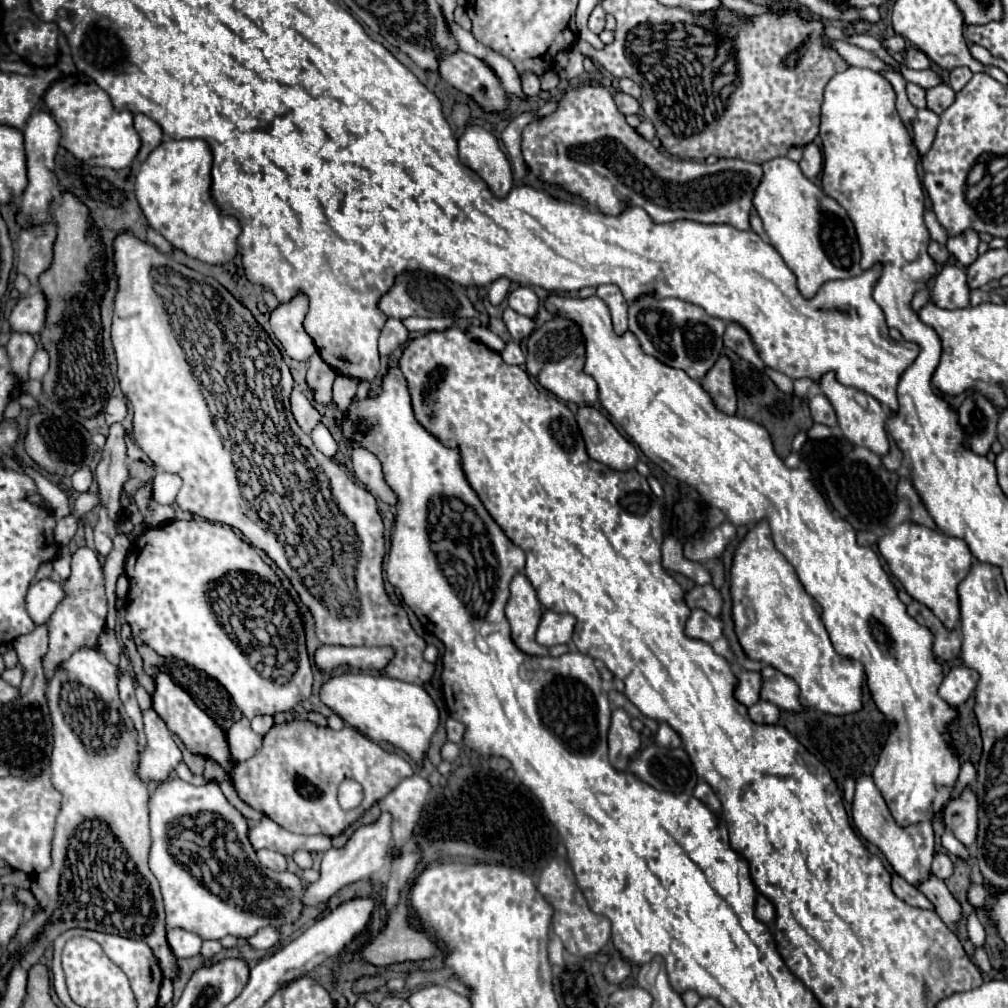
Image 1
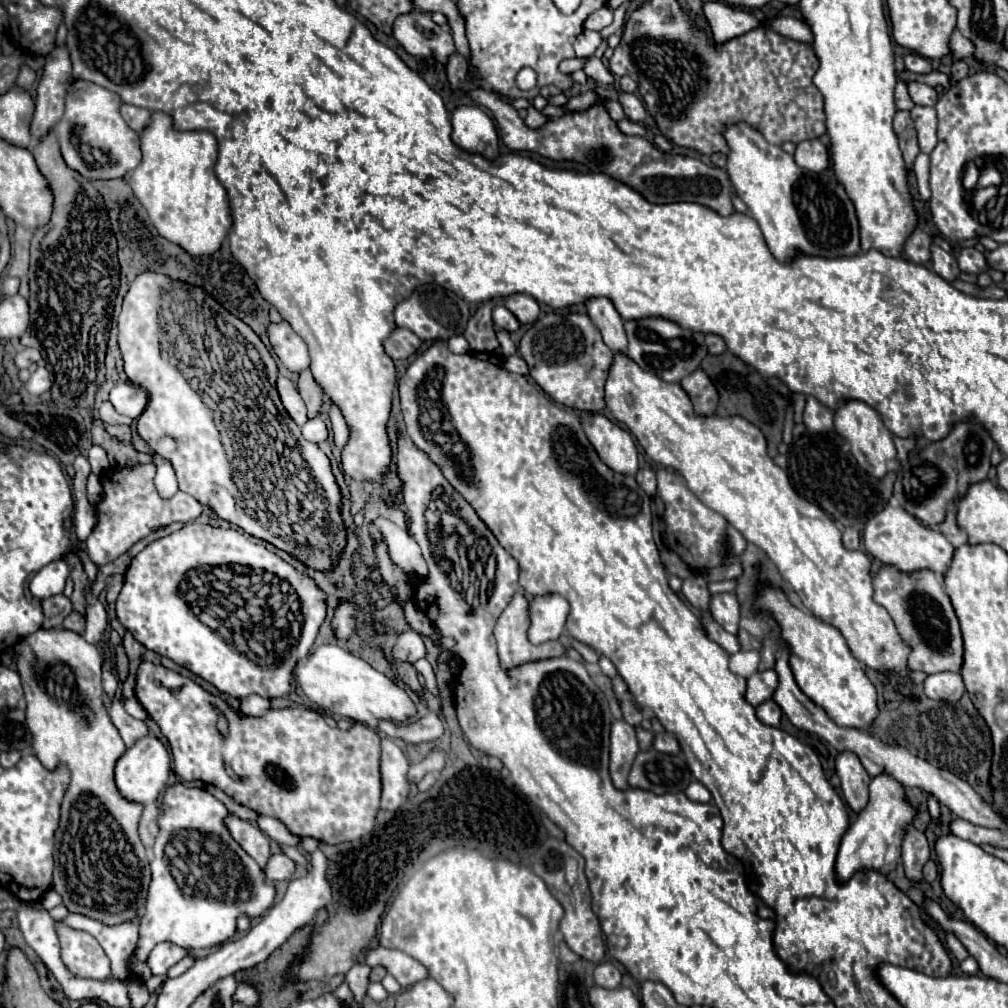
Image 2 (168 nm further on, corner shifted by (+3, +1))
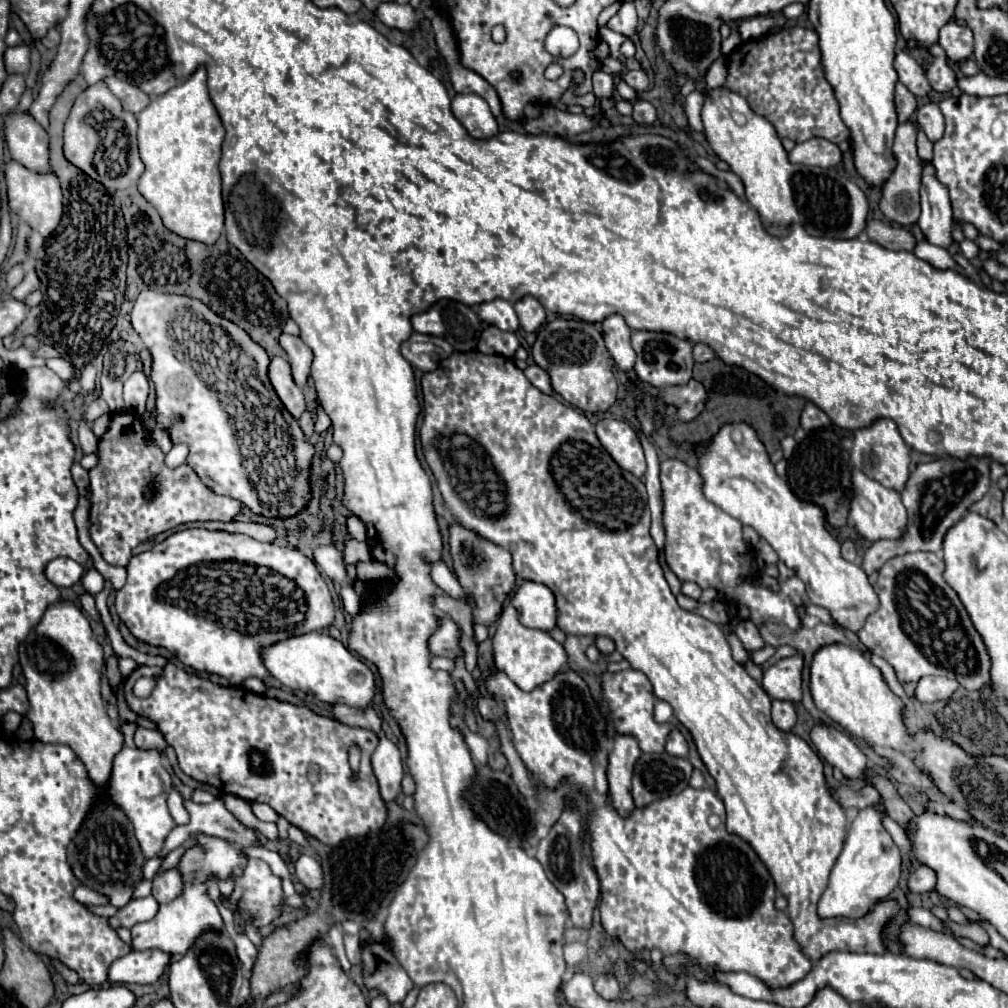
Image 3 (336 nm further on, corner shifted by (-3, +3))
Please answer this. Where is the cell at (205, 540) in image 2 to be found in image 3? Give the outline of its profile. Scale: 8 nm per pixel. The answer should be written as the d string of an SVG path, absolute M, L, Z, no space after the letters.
M206 528L182 530L168 536L164 542L156 544L154 548L138 556L132 556L126 570L128 570L126 586L116 592L116 612L120 620L130 628L130 632L140 642L166 648L184 666L228 678L230 682L236 684L242 684L246 678L258 678L266 684L266 688L278 686L276 678L268 674L262 662L262 648L274 646L292 636L322 632L334 622L334 602L330 596L330 588L310 558L306 558L302 552L294 548L264 544L244 534L230 534L230 532L206 530Z

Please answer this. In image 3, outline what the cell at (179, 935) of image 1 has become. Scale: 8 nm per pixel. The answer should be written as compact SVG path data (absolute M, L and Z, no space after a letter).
M132 950L130 954L126 954L124 958L118 958L112 968L110 968L110 982L116 982L116 984L154 984L162 972L168 968L168 964L172 962L172 954L164 952L164 950L144 950L144 952L138 952L138 950Z

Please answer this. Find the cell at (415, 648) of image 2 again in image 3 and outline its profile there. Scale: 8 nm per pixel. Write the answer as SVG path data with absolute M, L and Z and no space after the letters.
M446 618L442 622L442 626L428 638L428 652L432 656L446 656L446 658L454 658L458 654L462 654L460 646L458 646L458 638L460 638L460 632L458 632L458 626Z

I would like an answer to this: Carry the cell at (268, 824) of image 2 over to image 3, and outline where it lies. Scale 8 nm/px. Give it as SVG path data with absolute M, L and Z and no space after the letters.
M252 802L252 810L254 810L254 814L256 814L258 820L264 820L264 822L278 822L278 814L276 814L268 804Z

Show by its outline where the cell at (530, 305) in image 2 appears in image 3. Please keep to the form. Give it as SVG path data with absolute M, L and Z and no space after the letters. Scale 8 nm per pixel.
M524 296L514 304L514 310L520 318L520 326L526 332L534 332L540 328L540 324L546 320L544 306L534 296Z

